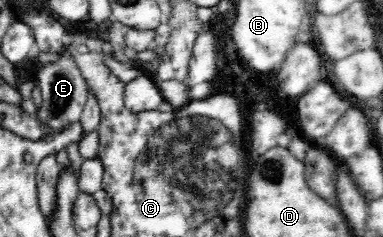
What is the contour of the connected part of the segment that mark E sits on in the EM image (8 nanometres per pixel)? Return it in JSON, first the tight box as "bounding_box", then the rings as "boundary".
{"bounding_box":[36,46,89,131],"boundary":[[[66,46],[60,53],[57,62],[38,65],[36,69],[38,87],[42,94],[42,105],[38,110],[38,116],[49,128],[63,131],[80,119],[85,102],[87,102],[87,96],[89,96],[88,84]]]}

